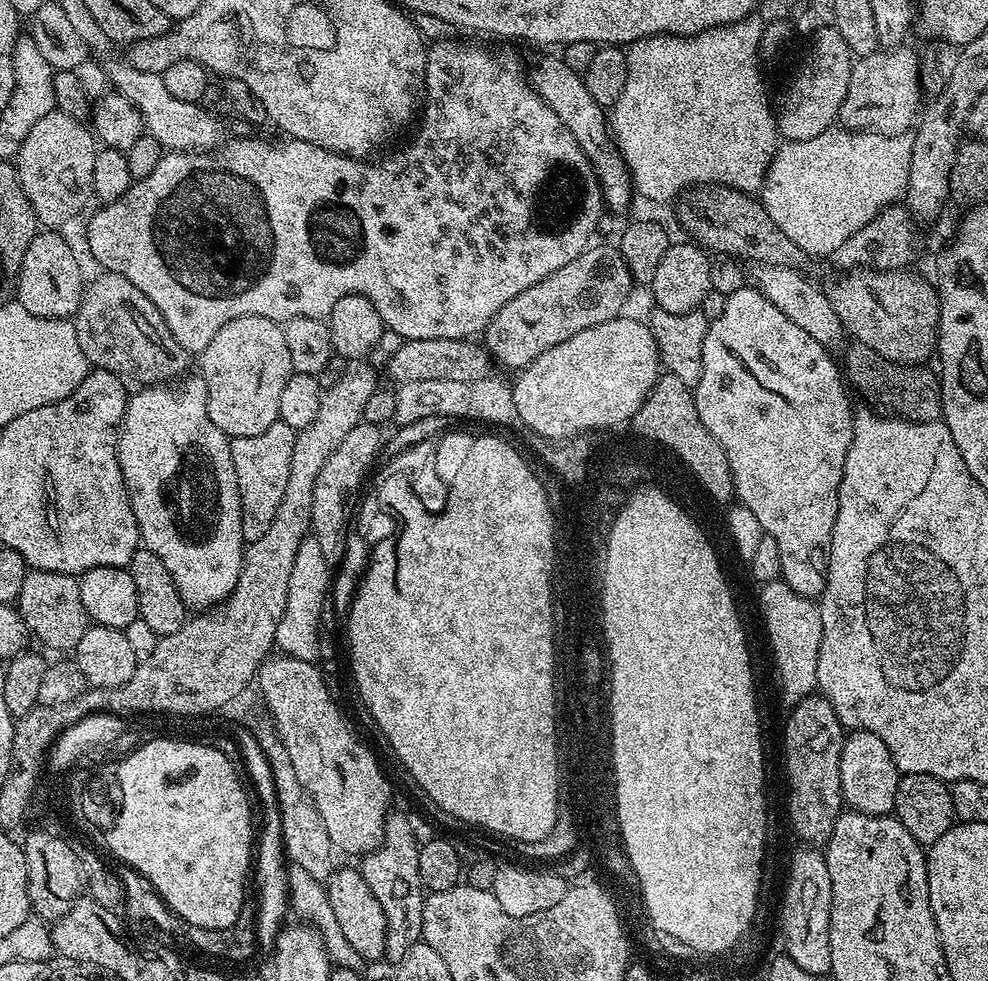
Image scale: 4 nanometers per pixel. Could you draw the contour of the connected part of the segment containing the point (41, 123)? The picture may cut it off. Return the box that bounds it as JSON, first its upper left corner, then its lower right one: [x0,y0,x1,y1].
[14,110,98,226]

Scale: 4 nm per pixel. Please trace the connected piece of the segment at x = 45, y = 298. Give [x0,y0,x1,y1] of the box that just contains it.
[14,231,86,320]

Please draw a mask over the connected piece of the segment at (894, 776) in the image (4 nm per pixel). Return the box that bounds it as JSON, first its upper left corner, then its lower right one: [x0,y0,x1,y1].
[840,730,901,816]

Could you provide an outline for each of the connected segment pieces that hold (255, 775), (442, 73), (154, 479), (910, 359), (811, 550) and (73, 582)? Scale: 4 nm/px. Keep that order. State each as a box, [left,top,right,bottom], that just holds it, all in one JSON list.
[[234,727,290,949],[88,38,604,354],[118,375,246,610],[826,268,940,366],[694,286,853,598],[16,569,90,651]]

